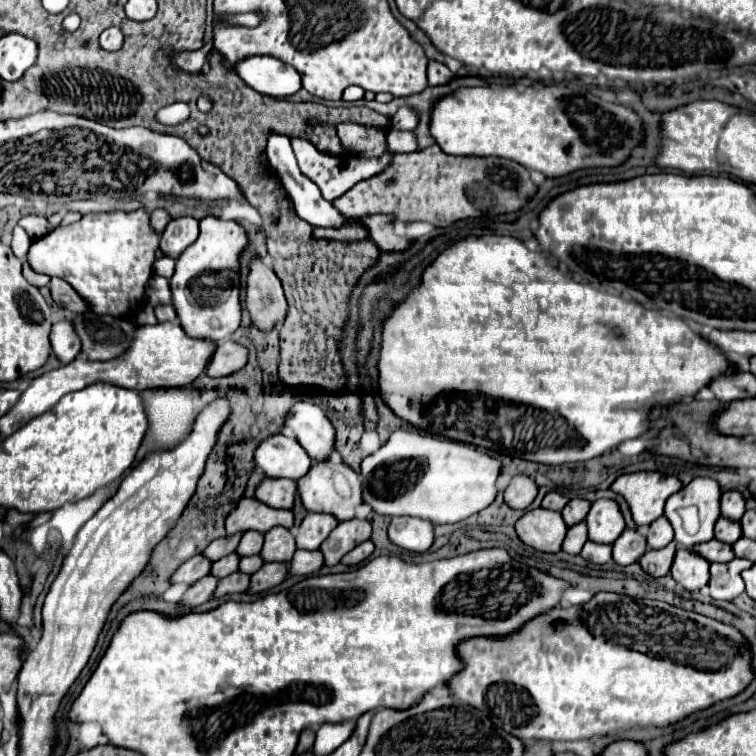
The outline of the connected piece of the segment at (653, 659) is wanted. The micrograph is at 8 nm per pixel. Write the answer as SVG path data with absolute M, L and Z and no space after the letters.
M598 593L594 595L592 601L580 607L570 607L562 609L556 607L534 621L528 621L520 633L510 635L510 637L488 637L488 639L466 639L460 643L458 653L464 661L462 673L458 673L450 683L448 689L458 697L458 701L474 705L478 711L486 713L494 725L504 729L506 733L528 741L528 739L546 739L546 741L576 741L576 739L590 739L590 737L606 737L612 733L618 733L620 729L632 729L632 727L668 727L674 725L688 715L708 709L718 701L736 697L742 693L754 679L754 667L752 667L752 655L746 637L734 627L720 623L716 619L704 617L694 611L686 611L662 601L650 601L650 599L632 599L628 595L618 595L618 593Z

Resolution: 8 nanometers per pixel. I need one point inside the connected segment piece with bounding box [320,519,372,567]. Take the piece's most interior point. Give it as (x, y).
(347, 535)

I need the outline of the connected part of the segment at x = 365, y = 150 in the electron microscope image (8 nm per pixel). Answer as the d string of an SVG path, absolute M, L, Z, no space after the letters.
M340 123L336 127L336 133L344 147L354 155L364 157L376 157L378 153L384 153L386 133L378 129L366 129L358 123Z

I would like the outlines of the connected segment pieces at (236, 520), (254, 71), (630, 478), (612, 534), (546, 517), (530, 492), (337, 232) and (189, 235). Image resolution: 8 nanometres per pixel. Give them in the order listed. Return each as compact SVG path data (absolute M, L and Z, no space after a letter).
M242 499L238 503L238 509L226 517L226 531L228 535L244 533L244 531L258 531L268 533L272 527L294 527L294 513L284 509L272 509L268 505L262 505L256 499Z
M250 57L234 65L234 69L252 89L274 99L290 97L302 89L298 71L274 57Z
M638 471L620 475L610 489L628 501L634 523L642 527L662 517L666 499L678 493L682 483L678 477L664 475L660 471Z
M612 499L594 501L586 517L586 523L588 523L588 537L594 543L614 543L626 527L622 511L618 503Z
M542 507L526 513L516 523L516 533L526 545L548 553L556 553L562 549L566 531L568 527L562 515L558 511L550 511Z
M516 475L504 491L504 501L512 509L526 509L538 495L538 485L532 477Z
M314 229L314 235L322 239L338 239L338 241L366 239L362 229Z
M178 217L166 225L160 249L164 255L178 259L180 253L196 241L196 237L198 237L198 221L194 217Z

